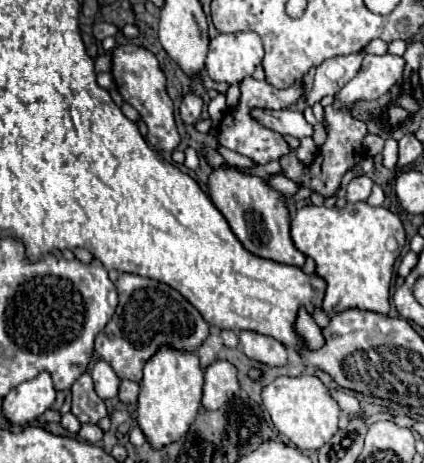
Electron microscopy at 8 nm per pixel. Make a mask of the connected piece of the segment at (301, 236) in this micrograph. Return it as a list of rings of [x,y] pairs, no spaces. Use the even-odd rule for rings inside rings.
[[[366,202],[346,204],[344,208],[304,206],[292,218],[290,236],[294,246],[316,262],[316,272],[326,282],[322,310],[328,318],[348,308],[388,314],[392,268],[406,242],[396,214],[386,208],[372,208]]]

